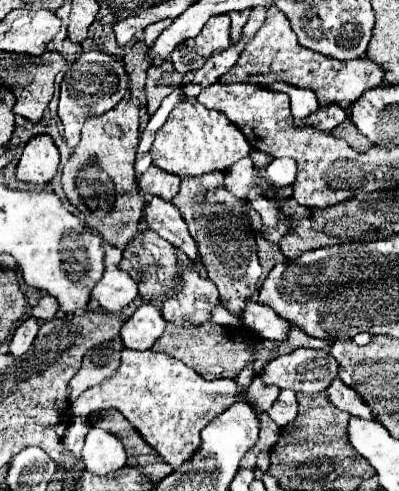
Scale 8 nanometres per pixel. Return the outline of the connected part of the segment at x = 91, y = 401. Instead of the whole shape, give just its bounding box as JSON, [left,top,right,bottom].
[73,350,245,470]

